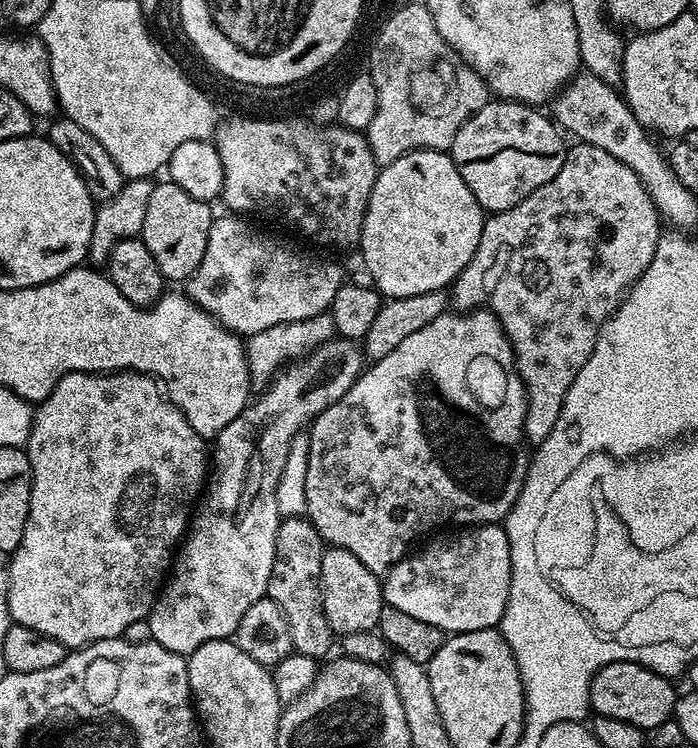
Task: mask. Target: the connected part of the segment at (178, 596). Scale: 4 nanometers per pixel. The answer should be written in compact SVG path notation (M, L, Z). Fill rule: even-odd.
M333 338L326 341L325 344L315 348L313 352L309 352L307 356L289 363L280 369L275 376L271 377L268 389L261 394L260 397L253 399L247 408L242 410L242 414L238 414L238 418L234 418L234 422L230 422L230 426L226 426L226 430L222 430L214 438L214 444L210 452L210 479L206 484L206 491L203 493L202 499L199 501L198 507L193 511L190 517L187 533L172 561L171 569L161 587L160 595L156 598L156 603L152 606L152 611L146 617L146 625L148 624L148 632L155 643L160 644L166 650L171 652L179 652L181 654L190 654L194 650L198 650L198 646L202 646L211 640L226 640L235 633L238 622L242 622L242 614L246 614L246 610L250 610L250 606L254 606L254 602L258 602L264 597L268 590L270 582L270 574L274 566L274 554L276 553L276 539L278 538L278 526L282 519L278 510L278 498L276 491L278 490L278 478L282 474L282 470L286 466L286 454L292 445L292 439L298 435L300 423L311 422L316 419L316 415L322 410L326 410L330 406L334 406L334 402L338 402L338 398L342 398L342 394L346 394L346 390L350 390L350 386L354 386L354 382L360 377L362 369L365 367L366 357L362 351L361 345L354 340L346 340L343 338Z

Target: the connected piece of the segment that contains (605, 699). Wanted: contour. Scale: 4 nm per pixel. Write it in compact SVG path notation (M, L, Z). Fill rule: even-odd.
M615 660L599 668L588 691L588 703L596 716L619 718L621 722L634 722L636 726L651 730L662 722L673 719L678 691L669 677L658 674L641 664L629 660Z

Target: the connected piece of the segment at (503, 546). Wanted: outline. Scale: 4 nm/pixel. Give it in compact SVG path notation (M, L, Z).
M500 524L464 526L453 532L456 532L453 536L444 536L441 540L429 539L421 552L416 550L402 557L386 573L382 580L385 605L430 622L430 626L438 626L446 634L496 628L510 598L510 542Z

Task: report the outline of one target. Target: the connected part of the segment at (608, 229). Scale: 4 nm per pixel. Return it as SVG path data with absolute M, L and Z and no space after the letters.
M583 142L573 145L565 151L562 170L546 186L538 186L518 206L491 213L485 219L474 258L450 285L450 304L455 311L487 308L504 327L516 355L516 369L528 391L524 438L532 446L539 446L554 430L570 382L586 366L602 326L628 295L632 283L650 266L662 235L660 214L638 174L598 146Z

